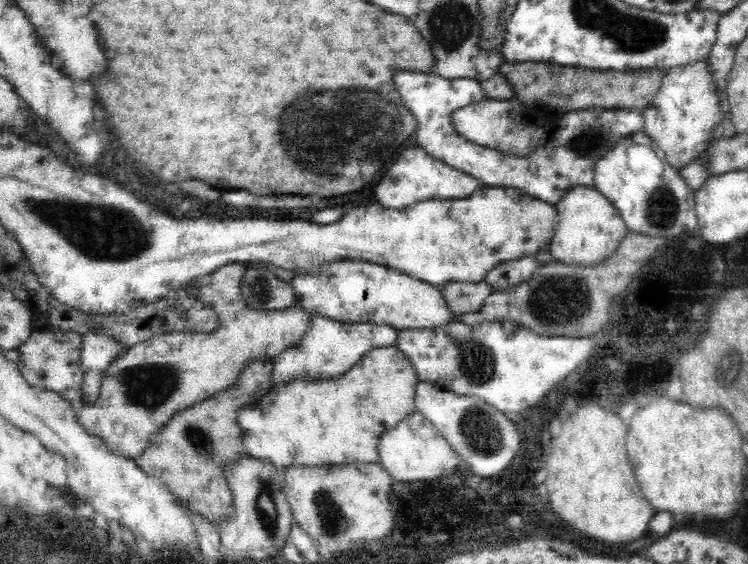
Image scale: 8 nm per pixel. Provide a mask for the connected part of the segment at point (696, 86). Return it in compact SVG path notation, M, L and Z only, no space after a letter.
M710 56L689 64L674 65L666 70L656 96L642 112L643 132L677 169L696 160L714 136L715 128L731 118L726 100L723 100L725 94L719 92L714 78Z

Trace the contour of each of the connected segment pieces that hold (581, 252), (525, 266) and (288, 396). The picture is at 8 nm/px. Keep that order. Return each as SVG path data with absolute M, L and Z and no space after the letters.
M573 185L555 204L557 223L549 245L554 260L567 265L597 265L612 256L629 231L618 209L594 185Z
M522 257L497 264L485 276L485 282L493 289L503 289L520 284L532 276L538 266L536 257Z
M389 345L384 348L373 348L365 352L359 361L344 373L335 377L304 377L297 374L296 377L290 377L288 381L272 382L269 389L260 400L252 402L237 412L237 426L241 430L241 439L244 443L245 452L250 457L268 461L274 467L282 470L289 465L345 465L353 461L365 461L368 463L378 463L377 444L380 440L381 432L394 428L404 417L416 409L415 390L419 383L419 377L416 376L415 368L412 367L411 360L396 345Z

